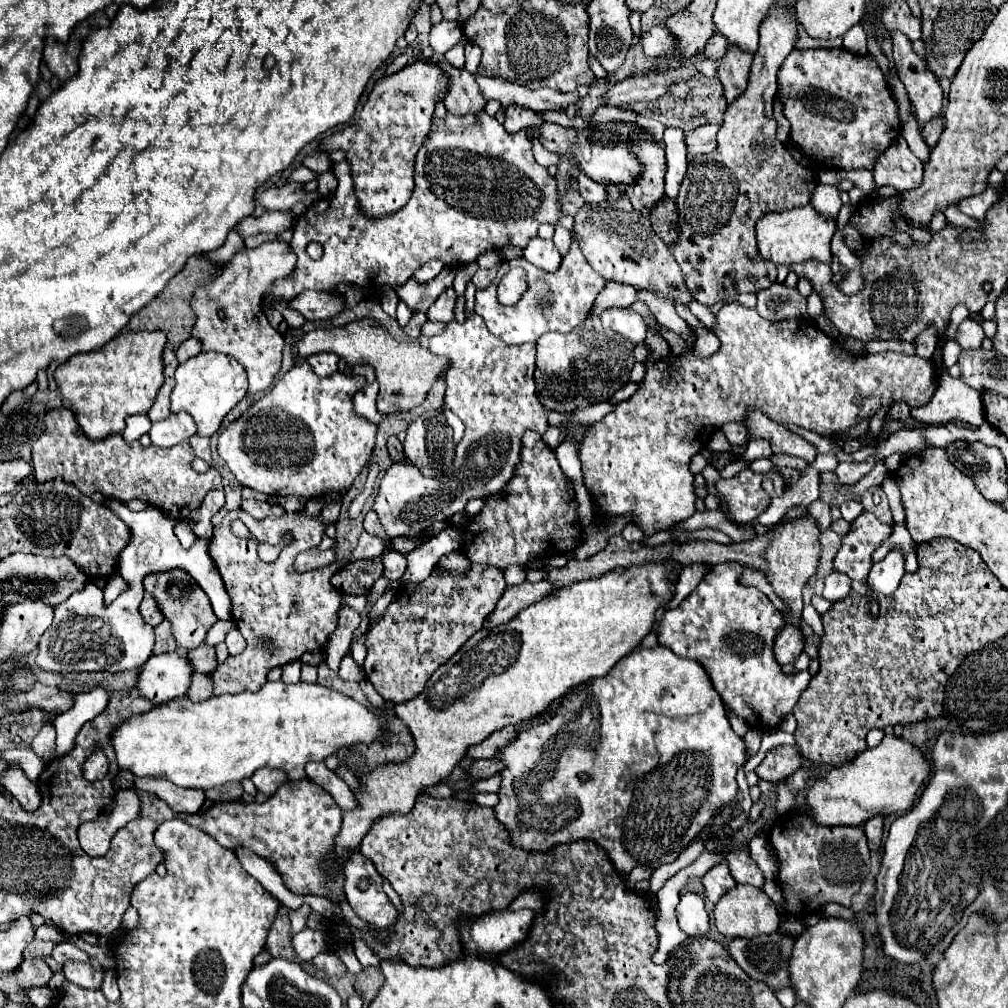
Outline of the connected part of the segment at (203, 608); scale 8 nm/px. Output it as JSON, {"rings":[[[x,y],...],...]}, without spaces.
{"rings":[[[182,569],[172,573],[152,573],[144,577],[144,589],[158,601],[164,617],[172,623],[172,635],[182,649],[194,649],[204,643],[208,629],[218,621],[212,611],[212,605],[200,585]]]}

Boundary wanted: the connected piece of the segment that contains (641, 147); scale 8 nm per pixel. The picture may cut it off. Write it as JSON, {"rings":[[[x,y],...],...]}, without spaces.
{"rings":[[[650,135],[636,139],[630,149],[644,163],[644,171],[642,177],[634,185],[628,185],[624,193],[642,215],[650,215],[652,207],[660,199],[664,199],[664,173],[666,173],[664,149],[658,143],[654,143]]]}

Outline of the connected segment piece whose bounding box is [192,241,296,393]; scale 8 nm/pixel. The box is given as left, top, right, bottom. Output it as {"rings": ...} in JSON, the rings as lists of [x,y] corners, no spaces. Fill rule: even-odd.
{"rings":[[[270,241],[256,249],[244,249],[224,265],[214,281],[198,287],[192,297],[192,309],[196,313],[192,335],[202,341],[202,351],[222,351],[244,365],[250,379],[248,393],[258,393],[272,385],[282,367],[284,335],[272,329],[268,321],[246,321],[246,297],[262,297],[276,279],[288,277],[294,265],[296,253],[286,241]],[[218,309],[224,309],[224,319],[218,317]]]}

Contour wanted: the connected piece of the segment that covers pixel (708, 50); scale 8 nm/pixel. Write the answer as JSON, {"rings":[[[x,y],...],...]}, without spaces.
{"rings":[[[716,33],[716,35],[708,41],[708,45],[702,49],[702,53],[708,55],[708,57],[714,57],[714,59],[720,59],[720,57],[726,53],[728,47],[730,47],[730,43]]]}

